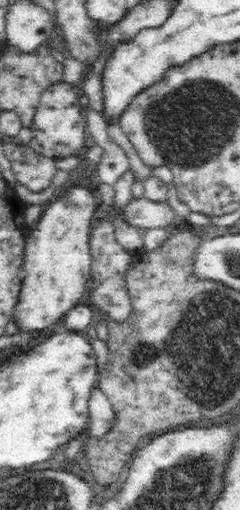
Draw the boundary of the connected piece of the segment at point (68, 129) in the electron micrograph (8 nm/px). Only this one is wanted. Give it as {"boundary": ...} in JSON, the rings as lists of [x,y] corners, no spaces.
{"boundary":[[[62,79],[47,86],[41,94],[31,124],[28,126],[32,132],[32,140],[28,142],[28,146],[36,155],[56,160],[74,157],[75,154],[88,149],[91,143],[86,136],[87,108],[83,108],[80,104],[82,94],[81,84],[71,84]]]}

